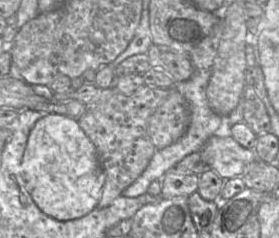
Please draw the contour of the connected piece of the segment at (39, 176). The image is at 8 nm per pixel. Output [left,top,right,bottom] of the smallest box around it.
[22,114,105,221]

